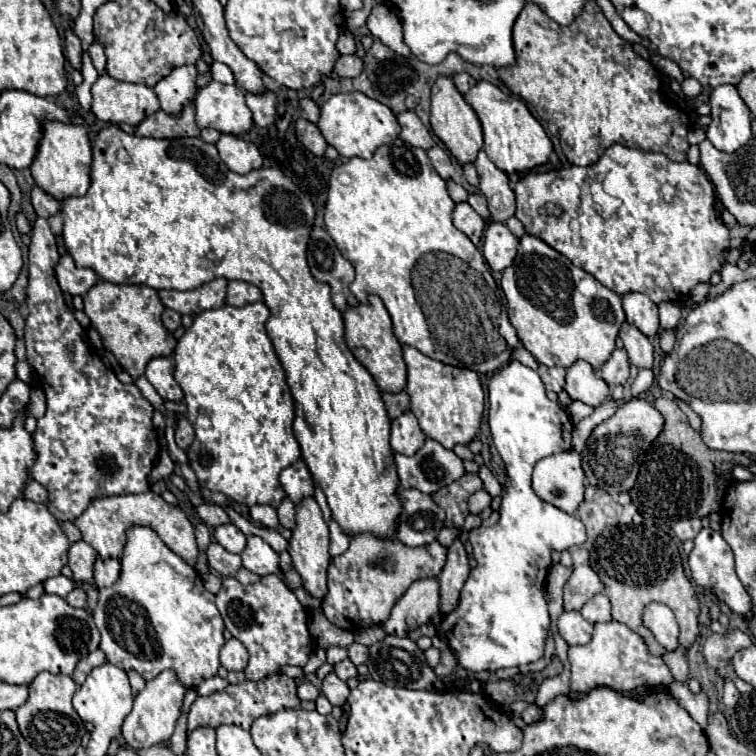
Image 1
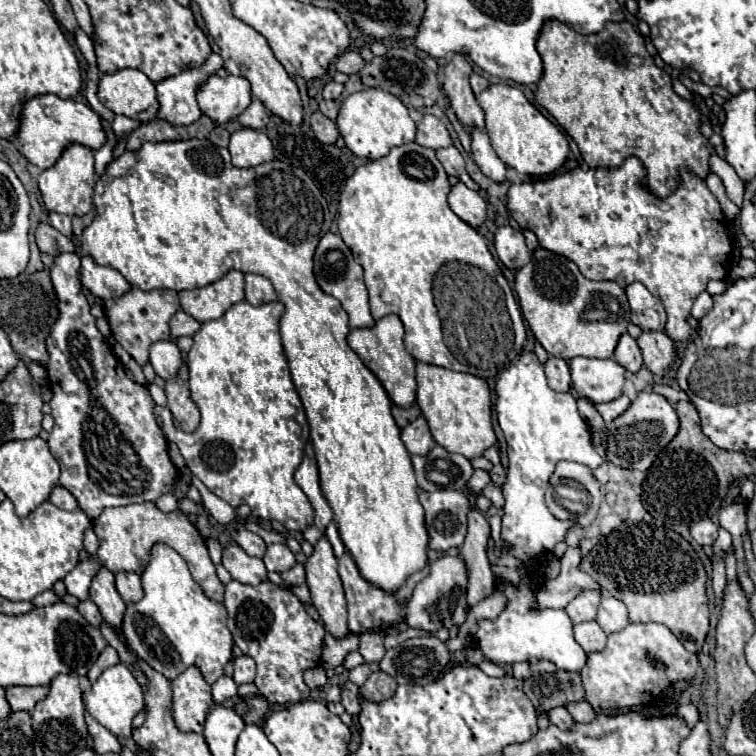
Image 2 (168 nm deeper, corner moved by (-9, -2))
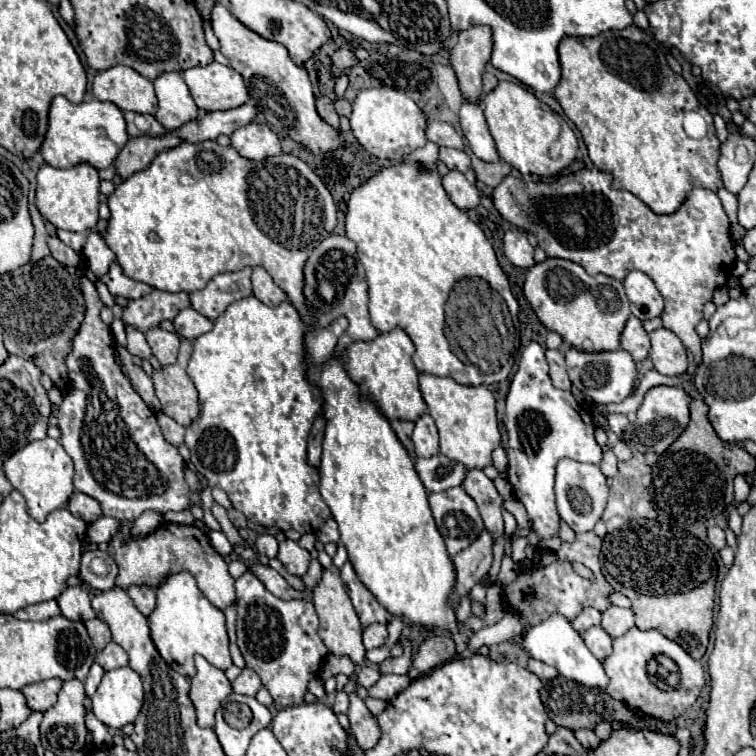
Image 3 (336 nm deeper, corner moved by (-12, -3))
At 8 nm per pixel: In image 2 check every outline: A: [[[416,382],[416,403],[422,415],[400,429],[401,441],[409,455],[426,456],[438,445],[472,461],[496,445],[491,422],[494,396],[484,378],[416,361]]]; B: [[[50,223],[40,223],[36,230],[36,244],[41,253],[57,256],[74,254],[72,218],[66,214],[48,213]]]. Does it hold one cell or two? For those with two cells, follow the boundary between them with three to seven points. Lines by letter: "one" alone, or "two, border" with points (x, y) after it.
A: two, border (422, 414), (429, 429), (436, 444)
B: two, border (50, 222), (60, 231), (70, 239)

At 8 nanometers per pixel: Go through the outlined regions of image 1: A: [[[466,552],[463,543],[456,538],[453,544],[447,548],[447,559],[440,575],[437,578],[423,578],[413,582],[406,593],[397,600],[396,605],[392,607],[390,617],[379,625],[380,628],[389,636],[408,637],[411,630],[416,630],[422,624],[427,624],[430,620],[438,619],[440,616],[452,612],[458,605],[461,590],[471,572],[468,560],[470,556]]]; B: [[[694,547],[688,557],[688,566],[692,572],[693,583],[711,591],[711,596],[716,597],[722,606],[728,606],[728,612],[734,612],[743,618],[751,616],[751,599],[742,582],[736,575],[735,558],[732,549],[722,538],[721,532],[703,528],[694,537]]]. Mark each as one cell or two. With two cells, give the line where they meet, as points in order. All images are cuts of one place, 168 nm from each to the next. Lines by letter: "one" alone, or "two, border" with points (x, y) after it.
A: two, border (437, 578), (438, 611), (441, 615)
B: one

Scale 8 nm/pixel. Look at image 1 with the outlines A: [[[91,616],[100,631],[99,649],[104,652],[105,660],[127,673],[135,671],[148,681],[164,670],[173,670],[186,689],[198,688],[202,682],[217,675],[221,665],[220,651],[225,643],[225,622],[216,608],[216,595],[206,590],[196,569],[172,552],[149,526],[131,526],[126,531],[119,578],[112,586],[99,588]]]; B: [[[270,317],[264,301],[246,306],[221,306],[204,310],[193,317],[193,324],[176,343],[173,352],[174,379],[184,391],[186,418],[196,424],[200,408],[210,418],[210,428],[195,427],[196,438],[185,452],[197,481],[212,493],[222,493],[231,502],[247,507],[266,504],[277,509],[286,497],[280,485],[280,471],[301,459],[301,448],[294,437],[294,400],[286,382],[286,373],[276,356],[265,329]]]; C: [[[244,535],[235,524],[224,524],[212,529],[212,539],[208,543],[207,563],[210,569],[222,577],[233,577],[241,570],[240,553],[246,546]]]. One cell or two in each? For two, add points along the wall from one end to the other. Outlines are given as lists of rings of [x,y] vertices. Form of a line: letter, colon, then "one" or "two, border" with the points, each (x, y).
A: one
B: one
C: two, border (212, 538), (229, 551), (238, 554)

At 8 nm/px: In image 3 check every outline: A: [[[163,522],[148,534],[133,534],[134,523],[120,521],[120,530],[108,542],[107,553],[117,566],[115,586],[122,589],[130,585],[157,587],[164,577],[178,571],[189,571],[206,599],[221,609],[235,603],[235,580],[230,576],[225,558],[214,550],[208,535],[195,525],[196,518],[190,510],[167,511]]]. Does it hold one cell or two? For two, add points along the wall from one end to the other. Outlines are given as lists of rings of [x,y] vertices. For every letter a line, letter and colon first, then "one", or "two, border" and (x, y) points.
A: two, border (163, 522), (179, 522), (194, 524)

